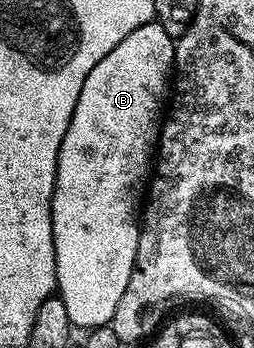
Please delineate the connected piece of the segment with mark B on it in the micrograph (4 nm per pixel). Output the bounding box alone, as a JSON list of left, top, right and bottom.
[53,19,175,331]

